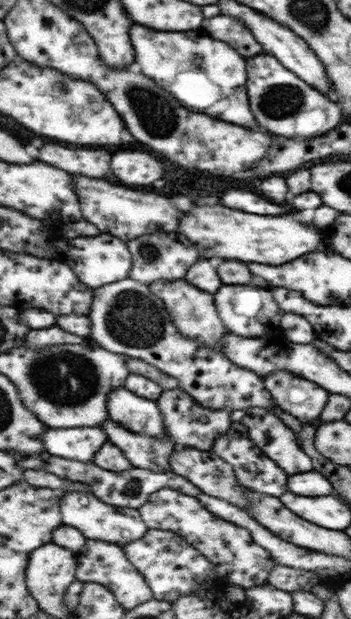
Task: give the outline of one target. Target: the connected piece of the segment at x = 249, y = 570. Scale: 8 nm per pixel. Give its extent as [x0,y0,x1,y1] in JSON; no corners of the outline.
[138,489,278,589]

